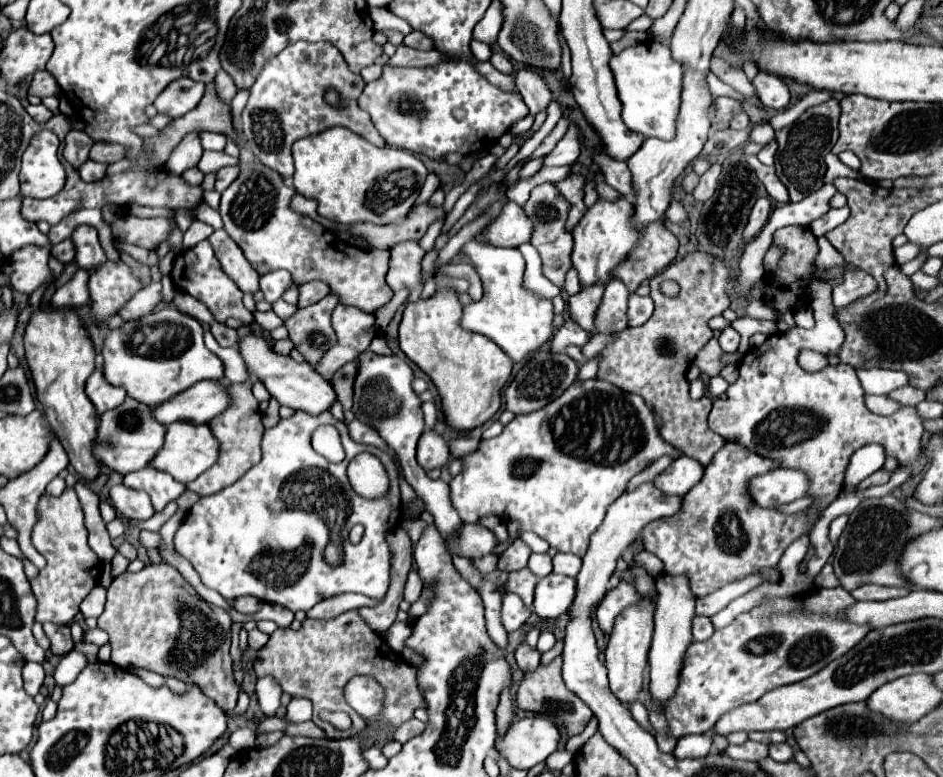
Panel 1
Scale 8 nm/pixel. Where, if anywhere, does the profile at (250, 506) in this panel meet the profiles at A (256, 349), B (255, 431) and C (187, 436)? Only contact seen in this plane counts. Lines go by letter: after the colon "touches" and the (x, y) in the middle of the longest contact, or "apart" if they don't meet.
A: touches (310, 413)
B: touches (245, 472)
C: apart

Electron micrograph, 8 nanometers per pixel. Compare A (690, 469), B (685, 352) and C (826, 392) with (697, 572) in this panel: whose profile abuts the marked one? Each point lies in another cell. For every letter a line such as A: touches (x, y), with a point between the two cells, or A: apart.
A: touches (696, 483)
B: touches (714, 455)
C: touches (754, 451)

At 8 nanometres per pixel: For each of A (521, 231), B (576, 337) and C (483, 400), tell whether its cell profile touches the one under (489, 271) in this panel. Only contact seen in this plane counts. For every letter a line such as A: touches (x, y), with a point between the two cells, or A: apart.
A: touches (493, 244)
B: touches (551, 336)
C: touches (483, 335)

